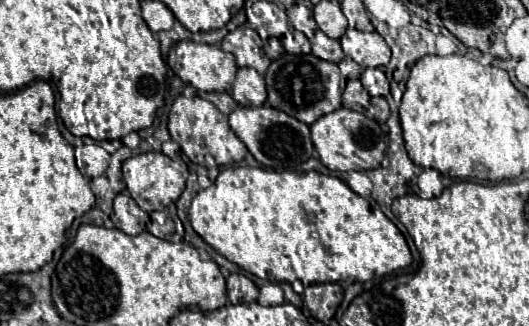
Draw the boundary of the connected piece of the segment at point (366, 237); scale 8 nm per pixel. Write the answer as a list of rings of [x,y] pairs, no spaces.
[[[228,167],[220,171],[212,187],[198,191],[192,199],[190,223],[194,231],[228,261],[260,279],[288,281],[300,295],[310,283],[364,283],[372,277],[382,277],[412,263],[412,253],[404,235],[382,213],[372,197],[364,199],[338,177],[322,175],[318,171],[296,173],[262,167]]]

